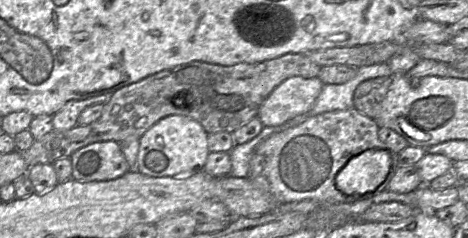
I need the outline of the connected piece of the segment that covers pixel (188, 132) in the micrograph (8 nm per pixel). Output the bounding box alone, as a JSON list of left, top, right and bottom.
[136,115,210,178]

